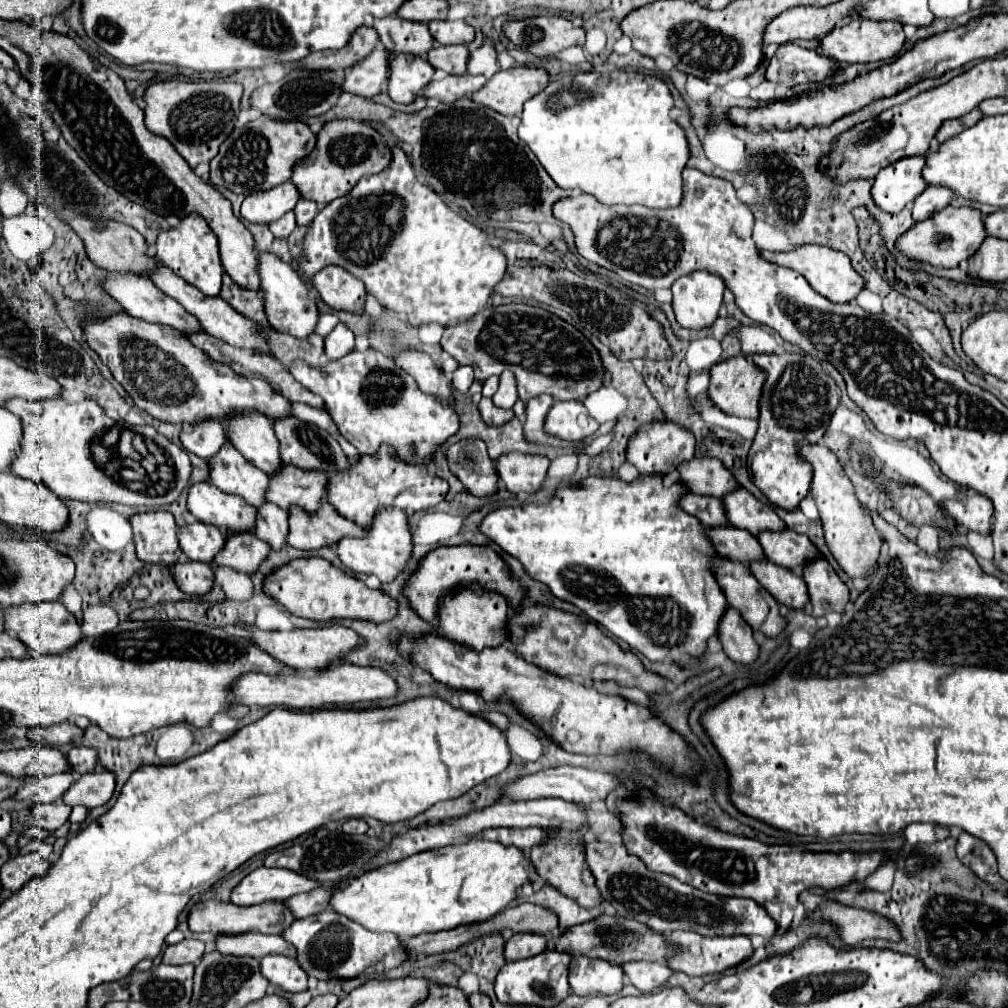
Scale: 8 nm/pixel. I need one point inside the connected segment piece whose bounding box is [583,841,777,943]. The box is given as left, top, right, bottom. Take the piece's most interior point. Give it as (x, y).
(663, 902)

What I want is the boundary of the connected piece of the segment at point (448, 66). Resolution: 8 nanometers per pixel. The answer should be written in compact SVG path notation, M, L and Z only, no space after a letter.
M435 45L425 59L439 71L445 71L449 75L463 75L467 69L467 57L467 45Z

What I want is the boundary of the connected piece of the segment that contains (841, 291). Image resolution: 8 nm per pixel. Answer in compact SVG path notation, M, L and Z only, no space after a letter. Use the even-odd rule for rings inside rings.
M801 245L801 247L793 247L791 251L759 251L763 255L763 259L773 261L777 265L795 269L797 273L801 273L807 283L821 295L825 295L827 299L835 301L835 303L847 303L853 301L855 295L863 289L863 279L855 273L855 269L851 267L847 255L831 249L831 247L821 247L821 245Z

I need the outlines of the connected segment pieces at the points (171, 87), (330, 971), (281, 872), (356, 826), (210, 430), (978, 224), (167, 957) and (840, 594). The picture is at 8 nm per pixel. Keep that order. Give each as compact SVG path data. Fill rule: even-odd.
M159 81L145 91L145 125L157 135L169 139L177 153L195 169L199 163L209 163L219 145L229 137L233 121L239 115L243 87L233 81ZM231 127L231 129L229 129Z
M331 909L307 919L295 919L281 933L281 937L295 945L297 963L307 975L315 979L353 979L359 975L385 973L409 959L407 947L399 941L399 937L391 933L371 933L359 923Z
M259 867L255 871L251 871L231 893L231 903L235 905L257 905L257 903L265 903L265 901L283 901L291 895L297 893L307 893L313 891L315 887L321 887L325 883L319 883L315 879L309 879L305 875L295 875L295 871L283 869L283 867Z
M347 819L343 823L343 833L365 833L369 825L363 819Z
M207 421L195 425L193 433L181 433L181 443L185 451L201 457L201 459L213 459L223 445L229 445L227 437L227 423L223 421Z
M947 205L943 211L931 215L931 219L915 223L909 231L897 237L895 249L915 261L929 263L937 269L951 269L959 267L965 259L971 257L975 249L979 249L979 243L985 239L985 227L983 227L983 215L977 209L971 207L953 207Z
M183 939L177 945L169 945L163 953L165 965L185 965L195 963L205 953L205 943L197 939Z
M825 559L809 563L803 569L803 579L809 587L815 617L823 617L829 611L845 611L845 605L849 603L849 589Z

